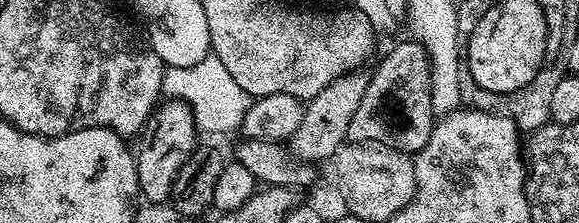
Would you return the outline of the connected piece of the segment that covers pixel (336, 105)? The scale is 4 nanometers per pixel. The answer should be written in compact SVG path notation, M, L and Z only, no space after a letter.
M369 72L346 73L333 81L324 91L320 91L320 95L312 98L305 106L303 122L293 135L293 152L300 155L302 160L311 163L326 160L329 162L347 140L348 123L352 123L352 115L356 115L356 107L360 107L360 99L364 99L364 91L369 82Z

